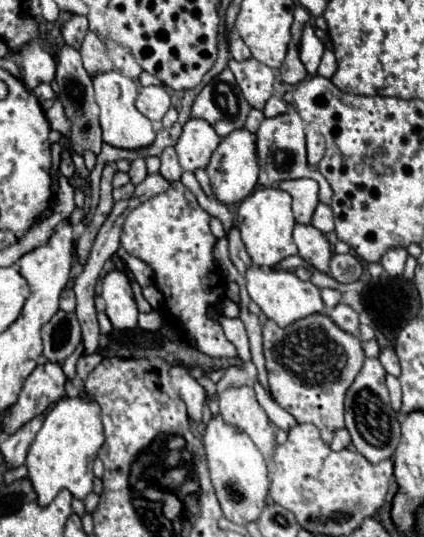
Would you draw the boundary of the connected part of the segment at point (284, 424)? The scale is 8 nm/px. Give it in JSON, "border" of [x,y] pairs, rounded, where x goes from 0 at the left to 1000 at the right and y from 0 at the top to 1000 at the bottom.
{"border":[[[601,711],[601,734],[606,734],[606,749],[616,752],[616,760],[630,767],[634,782],[639,782],[653,797],[682,804],[682,801],[696,793],[696,778],[691,778],[677,764],[667,764],[658,752],[649,752],[649,745],[630,734],[630,726],[625,726],[611,711]]]}

